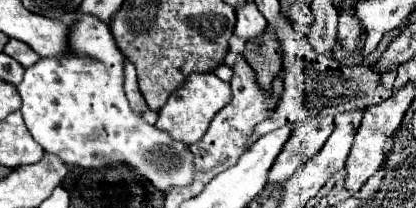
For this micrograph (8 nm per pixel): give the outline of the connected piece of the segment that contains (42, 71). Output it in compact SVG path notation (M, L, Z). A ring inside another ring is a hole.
M93 16L79 18L69 32L69 42L73 58L39 58L37 66L25 70L23 82L17 88L21 96L21 114L33 140L71 166L105 168L113 164L127 164L159 192L189 186L195 178L193 154L185 142L147 124L141 114L131 110L123 90L123 54L117 48L109 26Z

